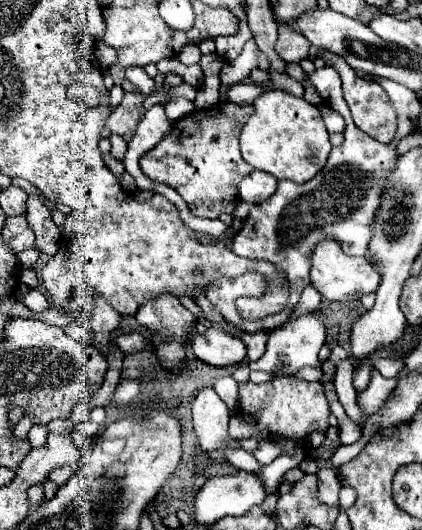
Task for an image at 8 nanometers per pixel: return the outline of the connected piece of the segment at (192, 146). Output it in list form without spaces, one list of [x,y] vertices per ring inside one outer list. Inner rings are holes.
[[[220,102],[212,110],[196,110],[196,116],[184,118],[184,132],[174,130],[146,152],[140,160],[142,172],[154,180],[174,188],[190,206],[190,212],[200,218],[218,218],[222,212],[232,214],[238,204],[238,184],[254,168],[244,162],[238,148],[238,136],[244,122],[252,116],[252,104]]]

